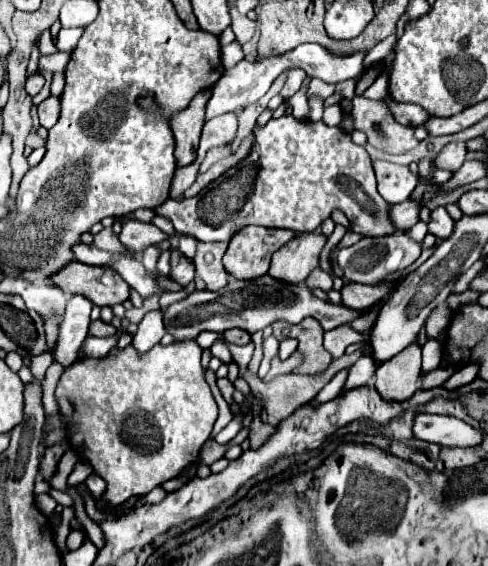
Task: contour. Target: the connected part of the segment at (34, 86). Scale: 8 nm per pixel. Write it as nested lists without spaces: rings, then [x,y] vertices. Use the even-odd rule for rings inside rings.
[[[38,73],[32,75],[32,77],[28,77],[28,79],[26,79],[26,85],[24,85],[24,89],[28,91],[30,97],[34,97],[42,87],[44,87],[44,77],[38,75]]]

